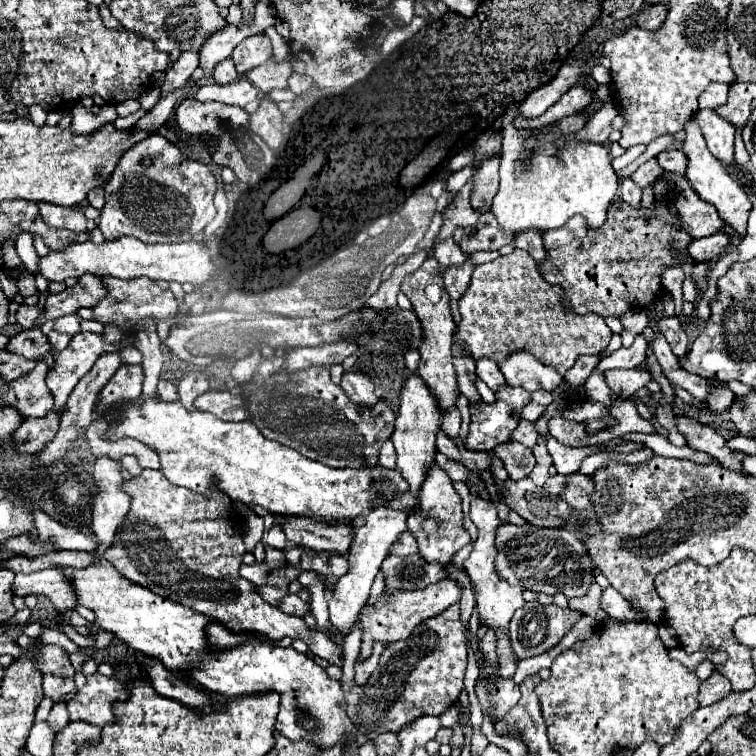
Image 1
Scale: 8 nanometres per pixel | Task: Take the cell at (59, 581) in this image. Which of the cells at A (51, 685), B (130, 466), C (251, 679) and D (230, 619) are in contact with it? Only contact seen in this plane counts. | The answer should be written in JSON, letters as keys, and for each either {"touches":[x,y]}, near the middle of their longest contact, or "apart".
{"A":"apart","B":"apart","C":{"touches":[71,585]},"D":{"touches":[37,570]}}

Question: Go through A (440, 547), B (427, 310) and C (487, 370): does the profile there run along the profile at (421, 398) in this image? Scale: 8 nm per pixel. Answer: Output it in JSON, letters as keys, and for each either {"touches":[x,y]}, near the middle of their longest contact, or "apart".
{"A":{"touches":[424,478]},"B":{"touches":[432,396]},"C":"apart"}

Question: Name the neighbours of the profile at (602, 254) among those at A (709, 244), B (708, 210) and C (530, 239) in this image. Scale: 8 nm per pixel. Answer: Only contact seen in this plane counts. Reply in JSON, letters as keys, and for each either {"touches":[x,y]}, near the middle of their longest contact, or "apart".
{"A":{"touches":[687,248]},"B":{"touches":[676,216]},"C":{"touches":[544,248]}}

